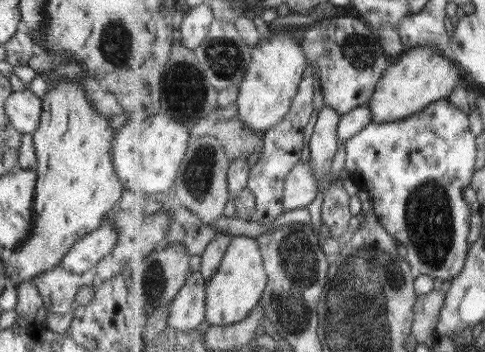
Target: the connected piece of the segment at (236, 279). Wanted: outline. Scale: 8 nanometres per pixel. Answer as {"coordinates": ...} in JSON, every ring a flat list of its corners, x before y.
{"coordinates":[[249,235,235,236,220,272,214,280,209,281,208,321,212,325,230,325,244,321,260,305,269,285,270,273,267,271,260,240]]}

